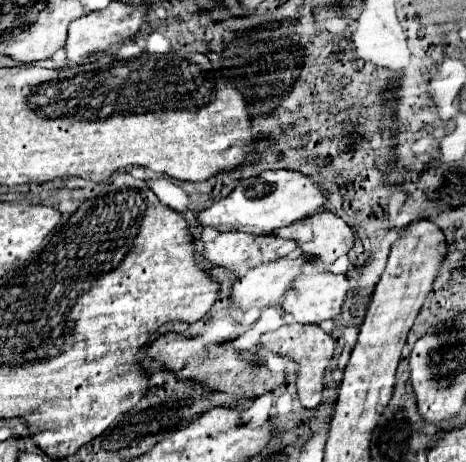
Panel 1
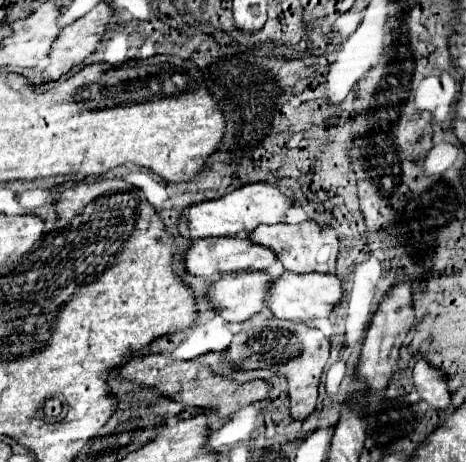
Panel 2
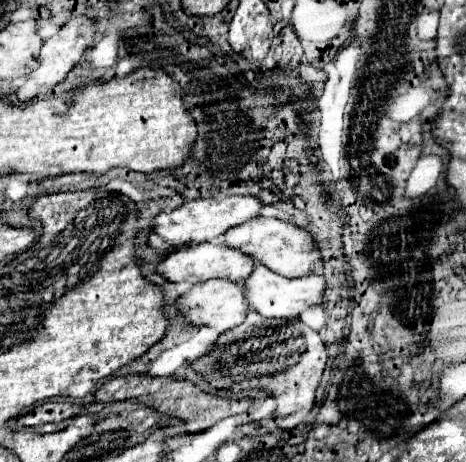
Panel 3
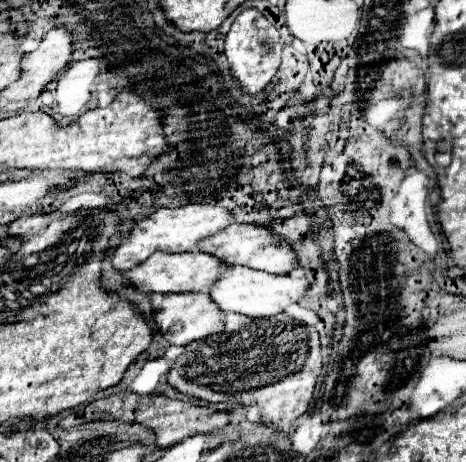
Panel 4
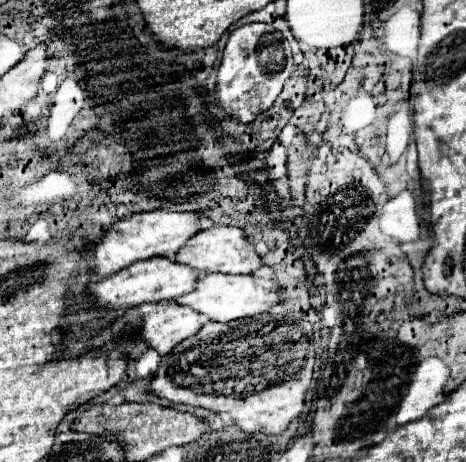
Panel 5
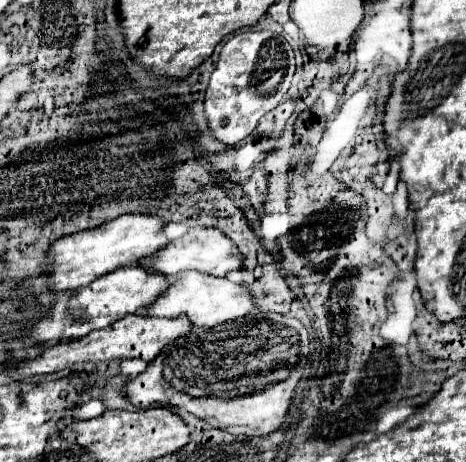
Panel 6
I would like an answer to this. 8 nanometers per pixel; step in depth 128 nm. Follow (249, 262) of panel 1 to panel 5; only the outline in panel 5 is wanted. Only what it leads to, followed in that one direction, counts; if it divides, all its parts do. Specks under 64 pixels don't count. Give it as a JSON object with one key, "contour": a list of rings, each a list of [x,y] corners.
{"contour":[[[154,256],[148,260],[140,260],[112,276],[98,278],[96,282],[88,284],[88,292],[96,300],[96,306],[102,308],[124,308],[124,306],[138,306],[142,302],[160,302],[160,300],[176,300],[196,286],[198,272],[188,268],[188,264],[180,264],[176,260]]]}

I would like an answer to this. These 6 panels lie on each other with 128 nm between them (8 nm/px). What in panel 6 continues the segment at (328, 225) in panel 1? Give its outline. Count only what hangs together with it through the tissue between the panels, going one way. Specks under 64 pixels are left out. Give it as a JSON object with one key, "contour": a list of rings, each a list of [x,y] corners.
{"contour":[[[196,226],[196,228],[188,230],[182,238],[172,240],[166,248],[156,252],[152,258],[140,260],[140,264],[150,270],[162,272],[166,276],[176,276],[184,270],[198,270],[198,272],[212,274],[212,276],[228,276],[228,272],[242,268],[242,254],[240,254],[238,246],[218,228]]]}

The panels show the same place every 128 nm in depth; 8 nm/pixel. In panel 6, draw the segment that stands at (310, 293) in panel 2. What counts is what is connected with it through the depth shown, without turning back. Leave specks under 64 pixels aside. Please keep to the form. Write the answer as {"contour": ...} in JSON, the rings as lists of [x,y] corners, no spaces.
{"contour":[[[188,272],[186,276],[172,282],[170,288],[162,296],[158,296],[158,300],[152,306],[148,306],[146,312],[150,316],[160,316],[160,318],[176,318],[180,314],[186,314],[192,324],[212,328],[212,326],[248,316],[254,310],[256,310],[254,296],[244,284],[236,284],[226,278],[208,276],[202,272]]]}

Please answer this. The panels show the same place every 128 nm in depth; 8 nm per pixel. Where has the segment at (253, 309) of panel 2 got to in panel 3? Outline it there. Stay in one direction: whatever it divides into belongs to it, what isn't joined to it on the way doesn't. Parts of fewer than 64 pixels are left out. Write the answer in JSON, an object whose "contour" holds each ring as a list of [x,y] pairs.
{"contour":[[[208,280],[202,284],[196,284],[192,290],[180,296],[178,308],[184,312],[186,322],[194,326],[212,326],[220,332],[234,328],[244,322],[248,314],[248,300],[244,300],[244,282],[232,282],[232,280]]]}

